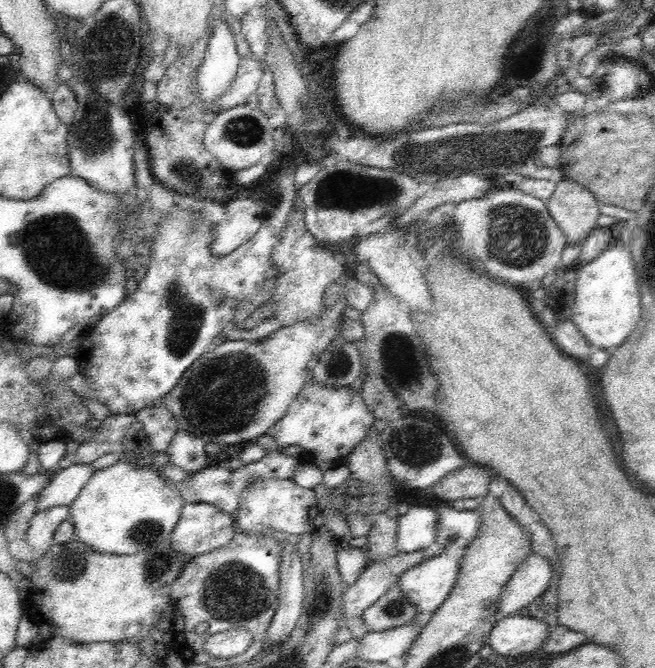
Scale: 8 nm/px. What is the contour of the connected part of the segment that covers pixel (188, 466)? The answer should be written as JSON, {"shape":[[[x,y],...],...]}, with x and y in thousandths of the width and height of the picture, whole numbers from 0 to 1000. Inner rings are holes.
{"shape":[[[273,642],[255,674],[258,695],[273,698],[287,708],[302,707],[322,693],[311,666],[311,660],[296,657],[284,642]]]}

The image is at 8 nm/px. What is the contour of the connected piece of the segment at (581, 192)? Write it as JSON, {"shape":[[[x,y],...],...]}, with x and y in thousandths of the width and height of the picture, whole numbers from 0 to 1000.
{"shape":[[[860,266],[853,271],[847,278],[847,286],[834,304],[840,323],[861,349],[866,367],[887,364],[899,352],[899,347],[913,338],[910,329],[918,320],[915,302],[905,287],[875,269]]]}

